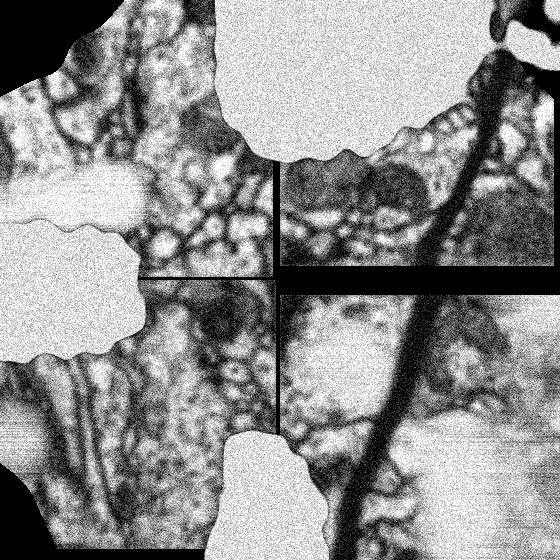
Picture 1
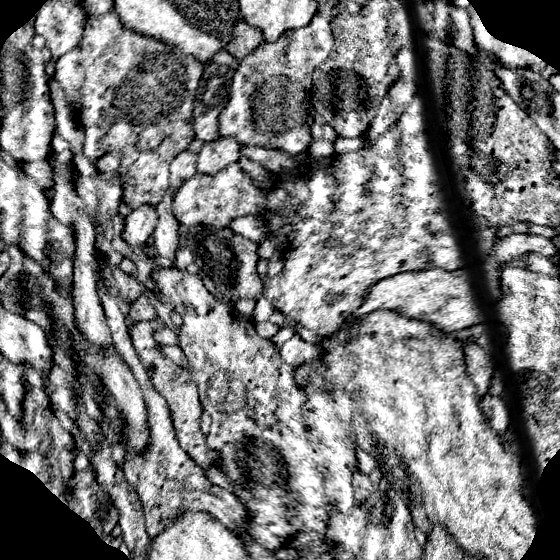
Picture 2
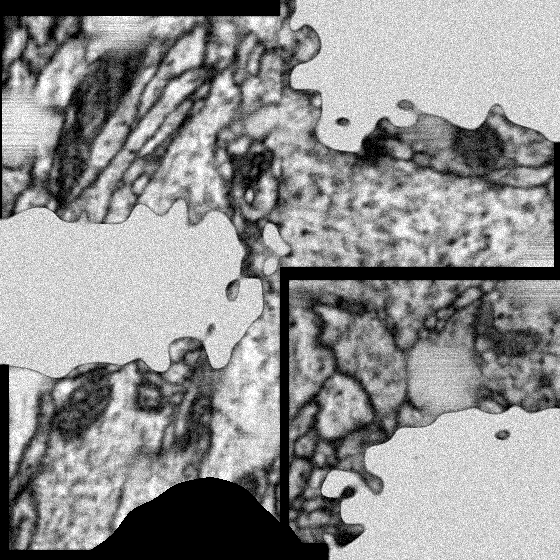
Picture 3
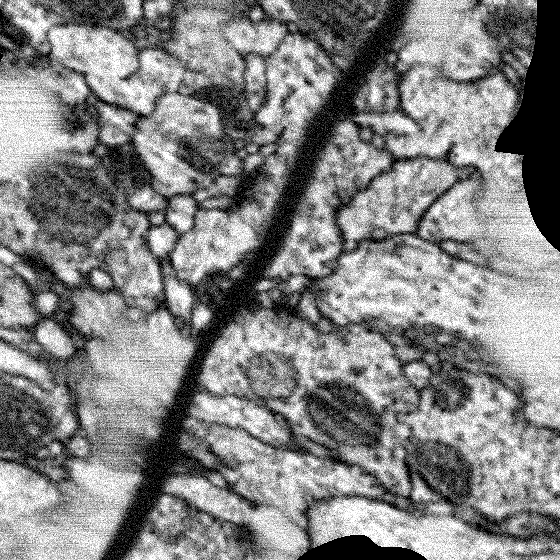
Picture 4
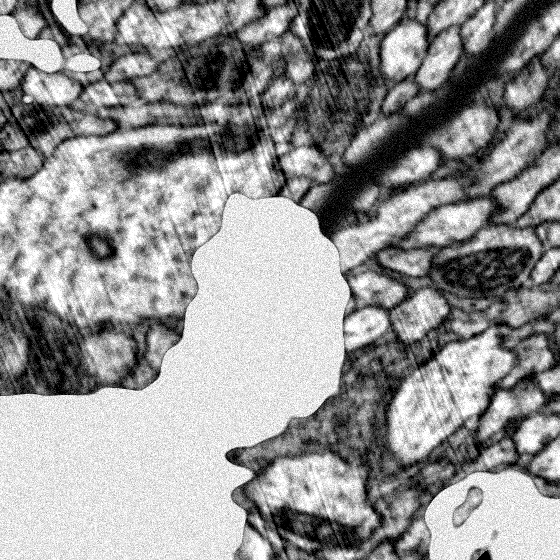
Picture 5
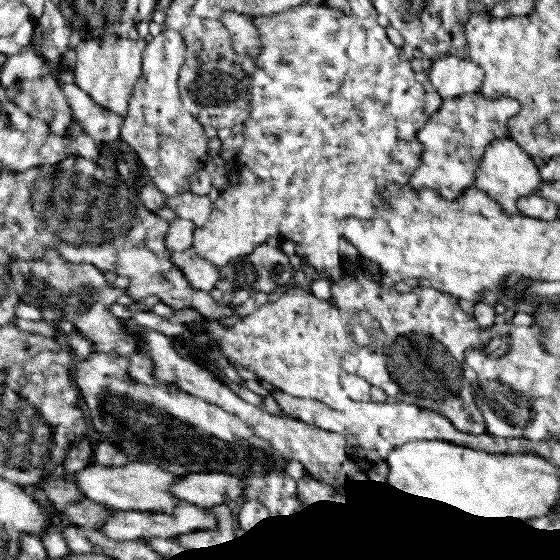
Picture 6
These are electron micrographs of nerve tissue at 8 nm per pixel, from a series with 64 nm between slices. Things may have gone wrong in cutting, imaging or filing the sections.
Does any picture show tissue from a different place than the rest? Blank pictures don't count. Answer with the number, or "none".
5

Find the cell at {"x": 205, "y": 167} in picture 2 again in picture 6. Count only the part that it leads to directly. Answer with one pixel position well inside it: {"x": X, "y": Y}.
{"x": 190, "y": 206}

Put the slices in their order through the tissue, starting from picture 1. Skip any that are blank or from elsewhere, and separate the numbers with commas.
1, 2, 4, 3, 6

